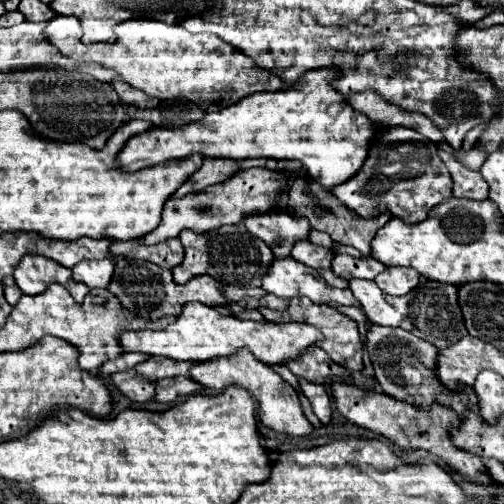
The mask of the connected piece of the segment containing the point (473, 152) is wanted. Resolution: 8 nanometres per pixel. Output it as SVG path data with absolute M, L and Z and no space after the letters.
M474 146L474 148L470 148L468 152L458 152L456 158L458 158L462 164L466 164L466 168L478 172L478 170L482 168L484 160L486 160L486 152L482 152L478 146Z

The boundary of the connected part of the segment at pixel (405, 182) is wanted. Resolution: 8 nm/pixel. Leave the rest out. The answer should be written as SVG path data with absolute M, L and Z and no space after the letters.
M388 128L376 142L372 142L370 156L362 170L354 178L336 186L332 194L346 204L346 208L364 218L388 210L394 218L402 218L406 224L418 224L426 220L434 206L452 196L452 180L434 142L408 128Z

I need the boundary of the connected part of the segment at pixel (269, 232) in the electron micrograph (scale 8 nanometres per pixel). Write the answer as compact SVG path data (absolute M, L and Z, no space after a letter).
M270 212L270 214L254 214L244 218L248 232L262 238L274 258L290 256L294 244L298 240L308 240L310 224L306 218L290 216L288 212Z

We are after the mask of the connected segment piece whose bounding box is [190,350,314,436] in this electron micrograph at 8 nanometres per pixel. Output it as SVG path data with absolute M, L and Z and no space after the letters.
M240 350L238 356L230 358L214 358L210 362L200 362L192 366L190 374L196 382L200 382L206 388L228 388L228 386L246 388L258 400L260 422L274 432L284 432L290 436L308 436L314 430L302 412L296 390L290 384L286 384L270 366L262 364L250 350Z

